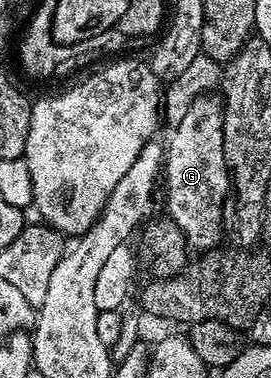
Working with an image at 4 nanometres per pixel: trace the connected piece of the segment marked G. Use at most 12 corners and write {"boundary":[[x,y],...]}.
{"boundary":[[199,95],[165,143],[166,218],[188,248],[224,238],[223,100]]}

